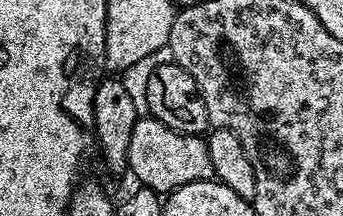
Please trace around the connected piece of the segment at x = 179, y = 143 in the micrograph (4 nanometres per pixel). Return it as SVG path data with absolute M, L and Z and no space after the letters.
M151 116L137 117L130 132L128 170L140 181L137 183L143 189L155 190L161 196L167 196L191 182L207 182L213 177L208 143L203 137L179 134Z

